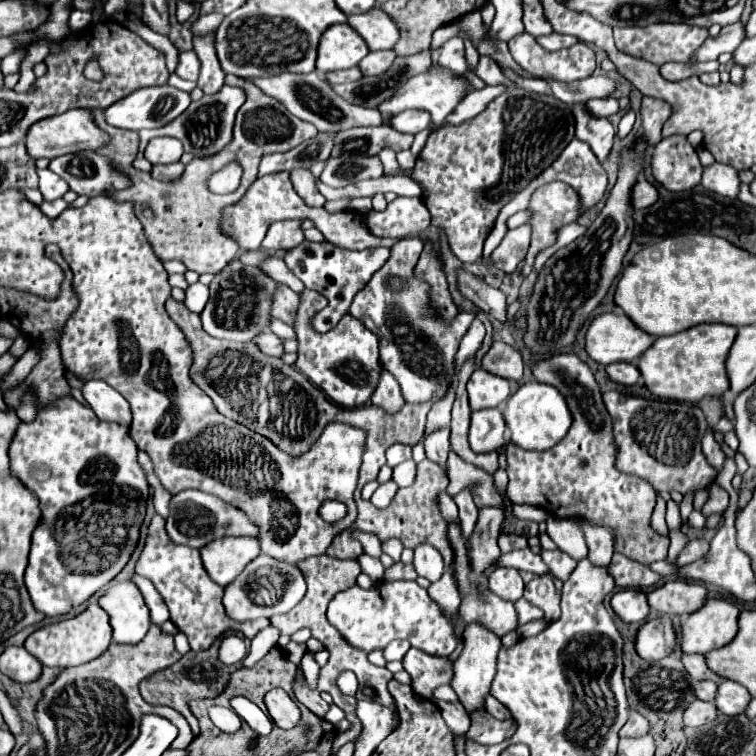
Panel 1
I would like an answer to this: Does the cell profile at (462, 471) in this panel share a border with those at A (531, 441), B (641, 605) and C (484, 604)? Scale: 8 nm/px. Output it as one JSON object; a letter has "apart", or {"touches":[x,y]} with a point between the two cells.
{"A":"apart","B":"apart","C":"apart"}

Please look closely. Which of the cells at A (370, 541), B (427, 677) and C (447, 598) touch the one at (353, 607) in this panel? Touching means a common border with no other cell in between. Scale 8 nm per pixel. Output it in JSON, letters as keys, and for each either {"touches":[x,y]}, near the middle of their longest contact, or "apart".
{"A":"apart","B":{"touches":[429,653]},"C":{"touches":[443,613]}}

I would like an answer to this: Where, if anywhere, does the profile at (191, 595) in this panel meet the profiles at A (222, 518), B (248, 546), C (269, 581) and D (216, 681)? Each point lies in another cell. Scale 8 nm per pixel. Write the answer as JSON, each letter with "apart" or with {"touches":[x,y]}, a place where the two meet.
{"A":{"touches":[175,541]},"B":{"touches":[207,573]},"C":{"touches":[235,619]},"D":{"touches":[203,649]}}

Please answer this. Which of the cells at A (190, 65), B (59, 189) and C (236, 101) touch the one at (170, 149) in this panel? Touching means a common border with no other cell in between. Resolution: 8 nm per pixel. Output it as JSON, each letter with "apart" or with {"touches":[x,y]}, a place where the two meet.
{"A":"apart","B":"apart","C":{"touches":[172,137]}}

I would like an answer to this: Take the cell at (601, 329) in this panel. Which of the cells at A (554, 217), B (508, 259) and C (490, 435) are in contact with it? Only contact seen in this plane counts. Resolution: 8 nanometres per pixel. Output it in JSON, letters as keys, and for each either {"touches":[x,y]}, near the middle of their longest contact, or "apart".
{"A":"apart","B":"apart","C":"apart"}

